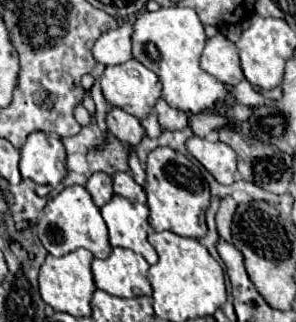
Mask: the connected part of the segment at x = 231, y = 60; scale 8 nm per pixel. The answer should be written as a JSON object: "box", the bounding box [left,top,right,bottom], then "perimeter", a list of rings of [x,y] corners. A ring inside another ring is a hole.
{"box":[200,34,244,86],"perimeter":[[[216,34],[206,42],[200,66],[226,86],[236,86],[240,80],[244,80],[238,48],[222,34]]]}

